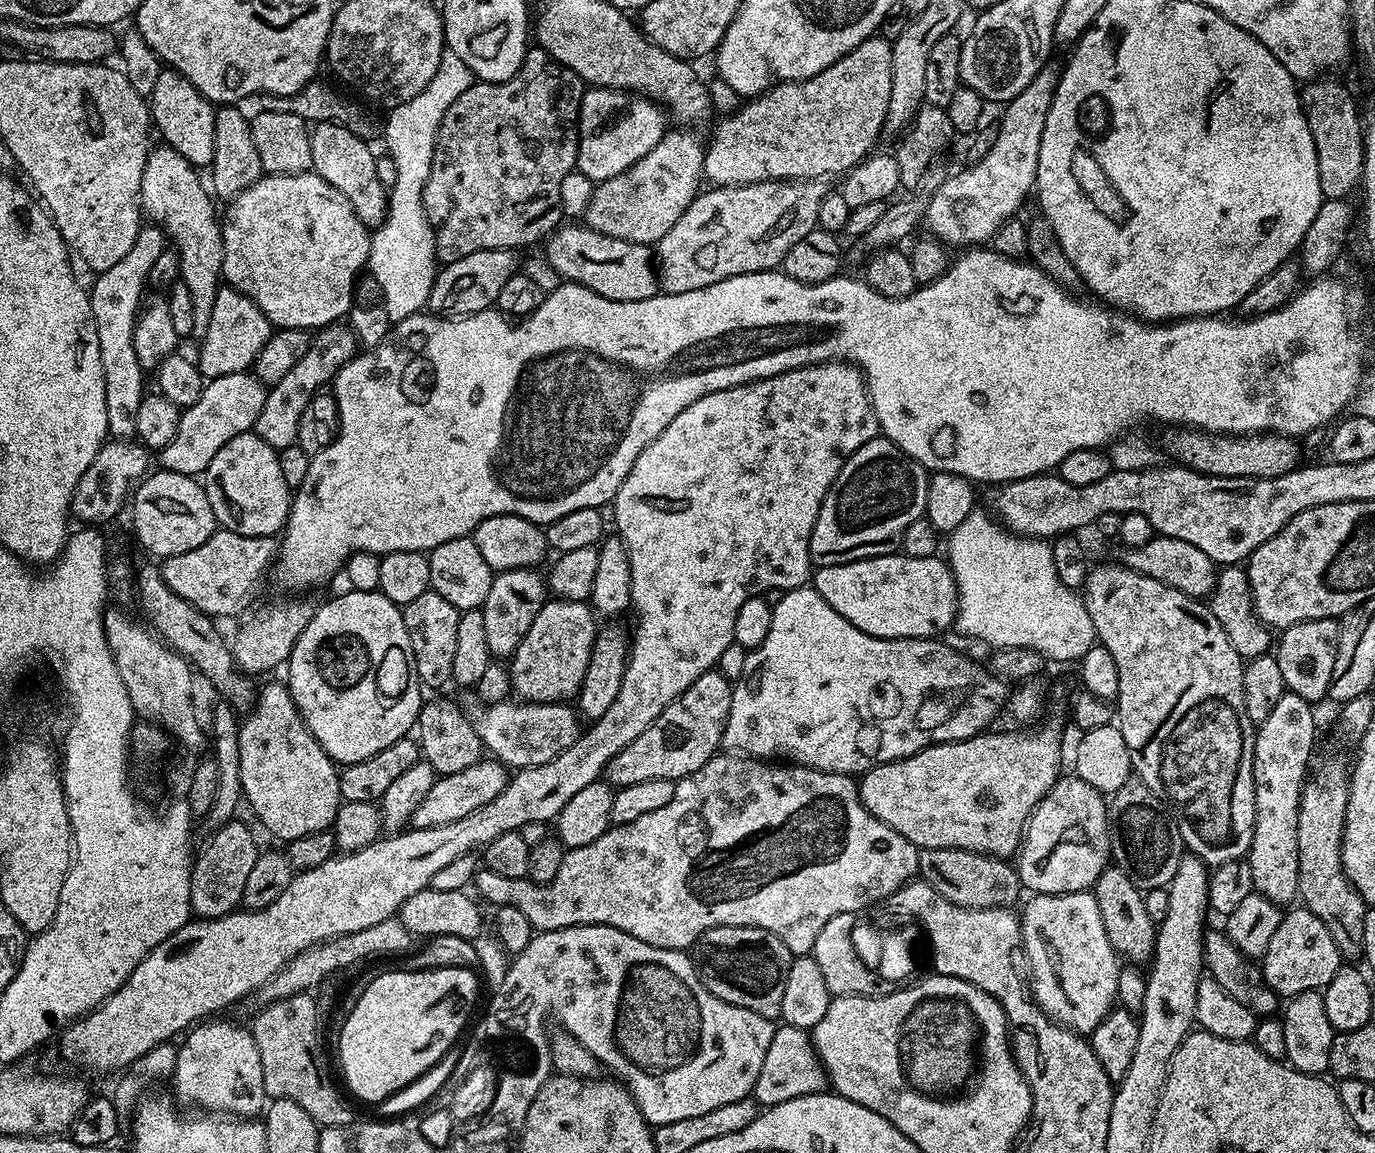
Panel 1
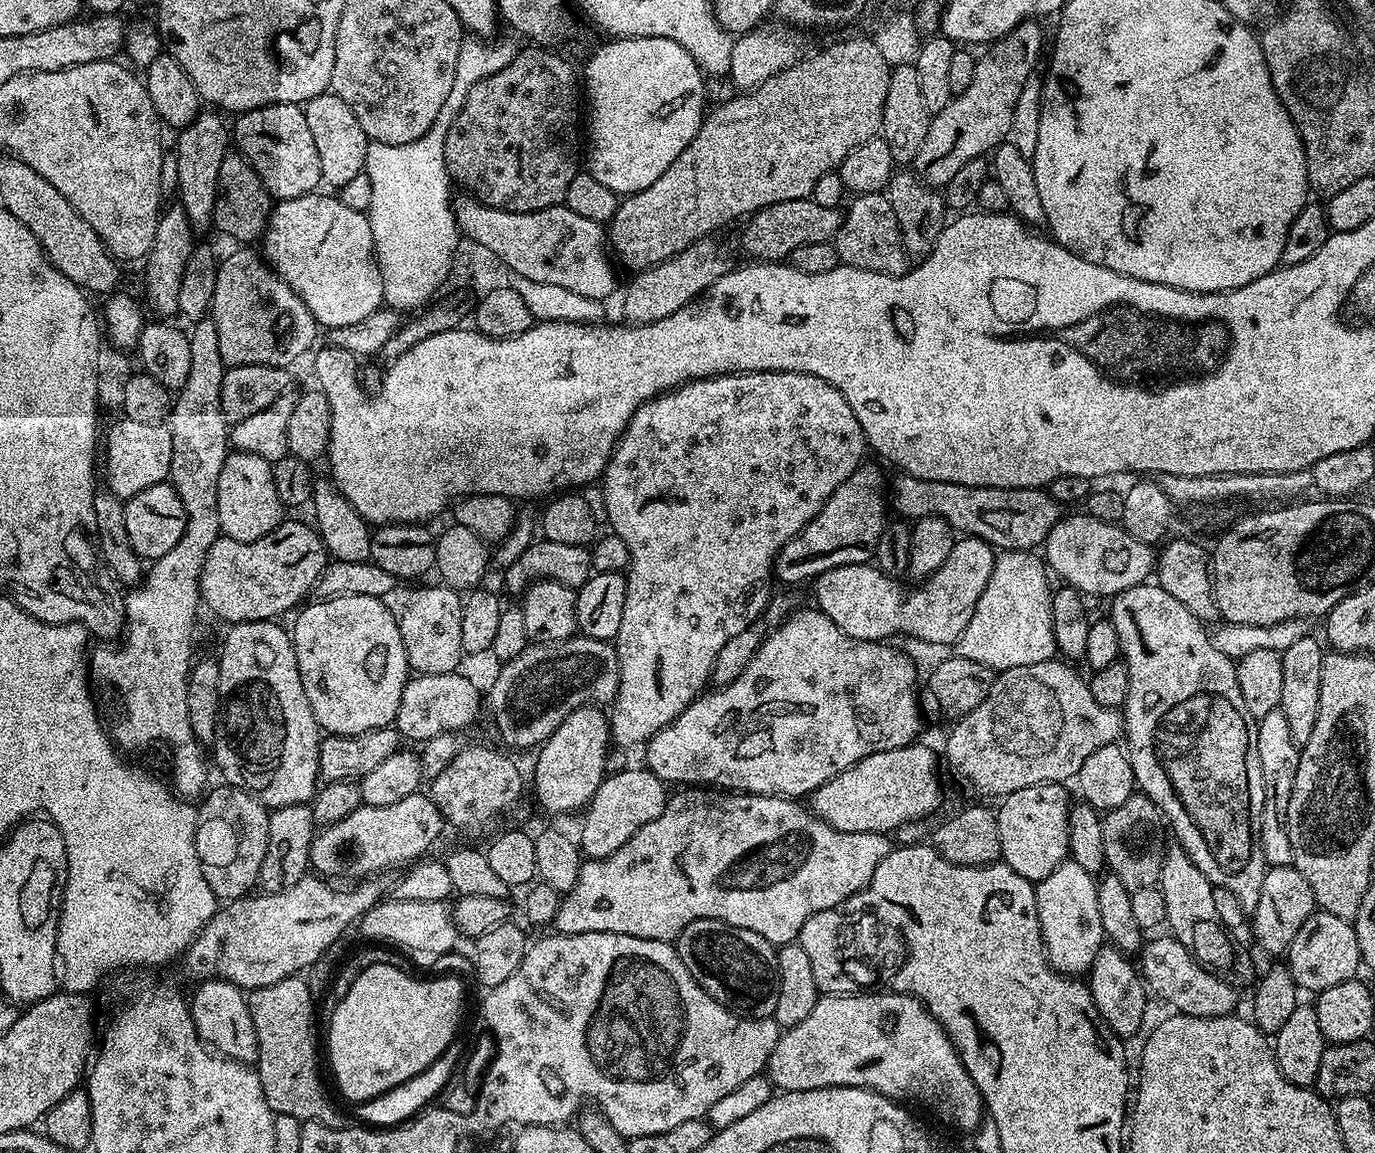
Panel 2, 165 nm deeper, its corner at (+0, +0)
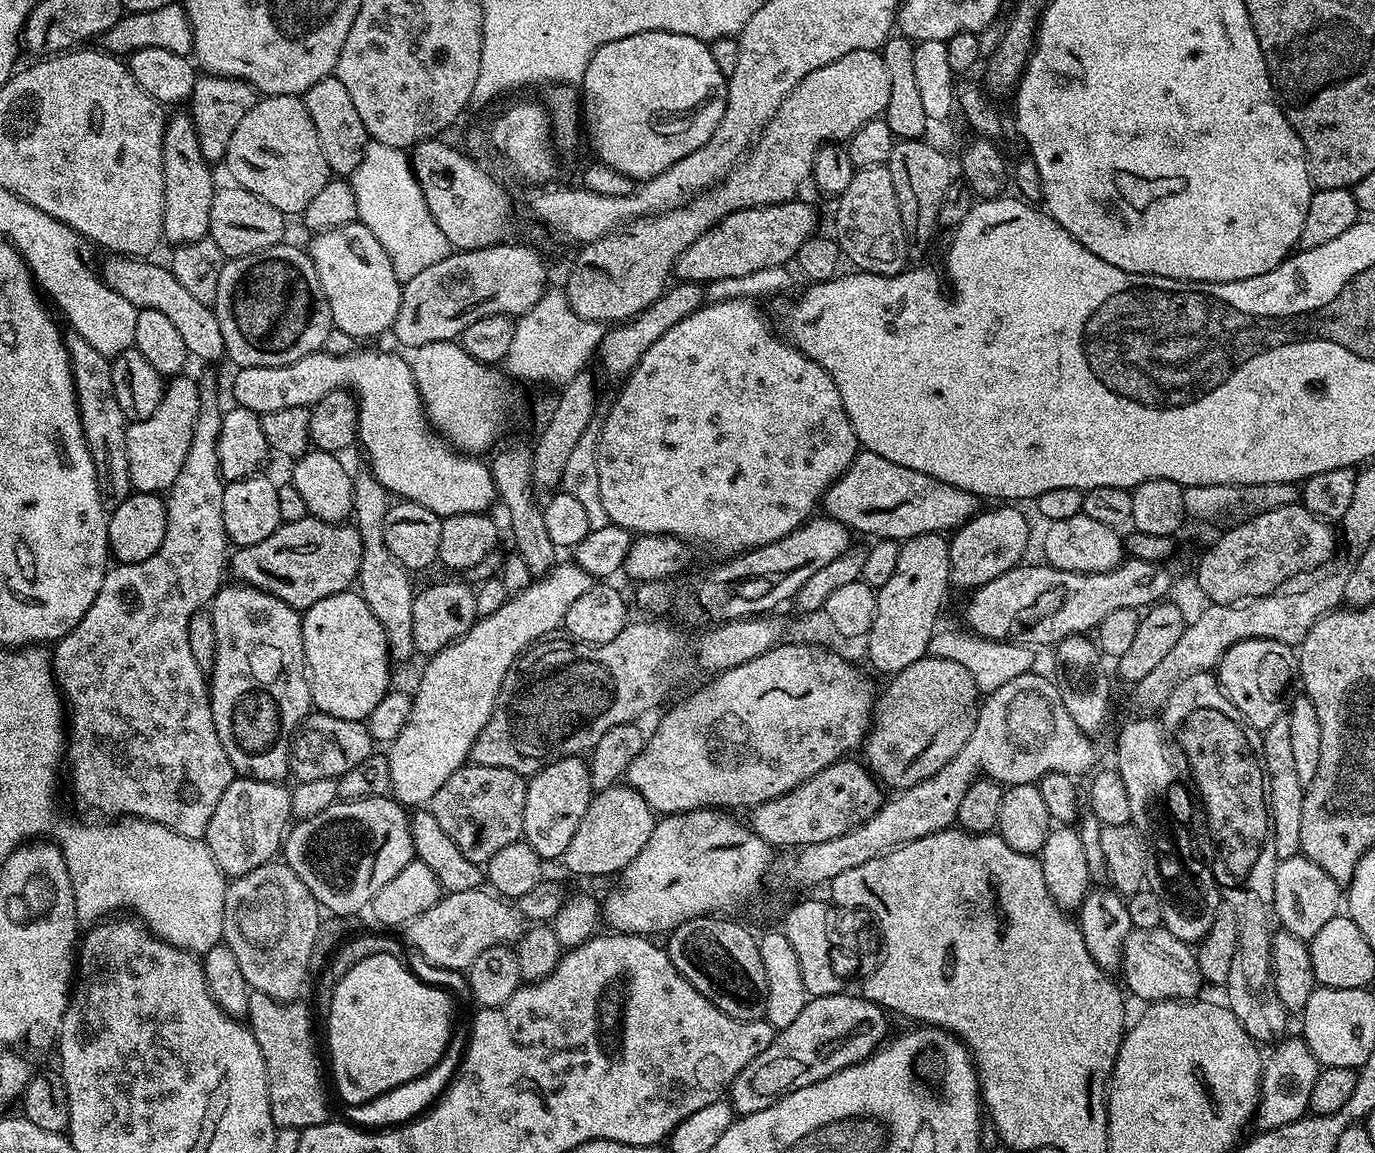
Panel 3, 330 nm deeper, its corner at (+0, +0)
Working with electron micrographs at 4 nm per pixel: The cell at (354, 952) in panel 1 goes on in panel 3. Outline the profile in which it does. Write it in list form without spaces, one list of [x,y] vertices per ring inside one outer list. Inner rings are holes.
[[[479,887],[441,895],[440,901],[430,906],[426,914],[403,925],[402,933],[403,939],[408,939],[407,943],[418,949],[434,967],[466,970],[482,950],[490,950],[499,944],[508,946],[519,940],[522,935],[520,924],[522,917],[511,903]]]

